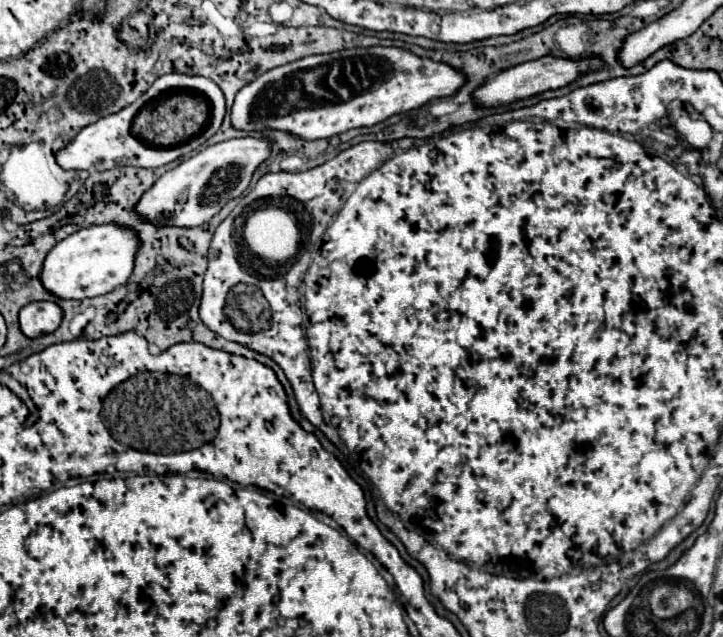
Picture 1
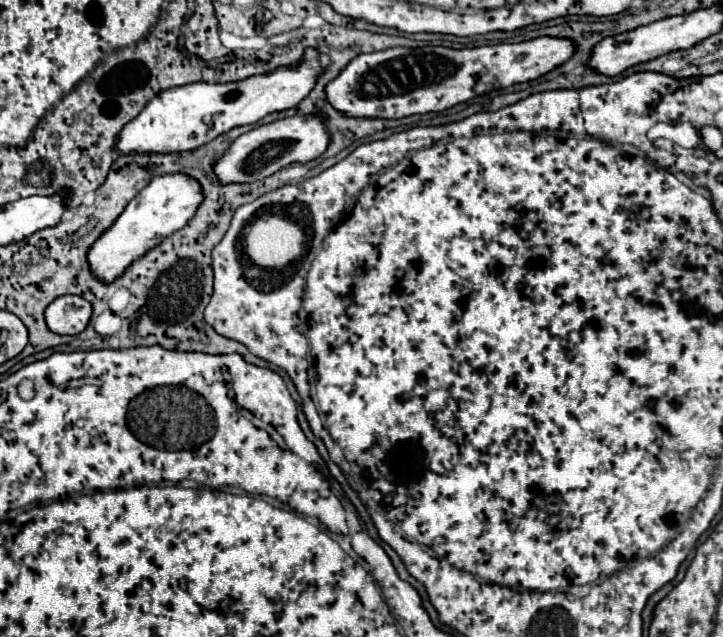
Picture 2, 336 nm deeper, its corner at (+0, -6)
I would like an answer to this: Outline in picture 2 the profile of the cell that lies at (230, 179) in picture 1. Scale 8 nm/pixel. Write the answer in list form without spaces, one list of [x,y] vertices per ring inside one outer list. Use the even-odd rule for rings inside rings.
[[[293,115],[285,119],[277,119],[269,125],[261,125],[251,129],[249,133],[243,133],[237,137],[229,149],[215,161],[213,173],[217,175],[217,181],[221,185],[231,183],[255,183],[261,181],[279,169],[291,165],[291,163],[307,163],[311,159],[317,159],[329,143],[329,135],[325,131],[325,125],[321,117],[317,115]]]

